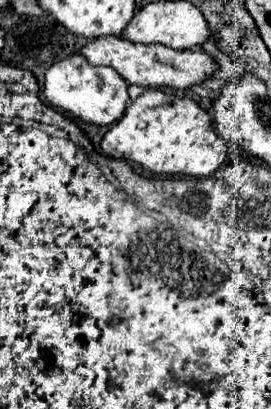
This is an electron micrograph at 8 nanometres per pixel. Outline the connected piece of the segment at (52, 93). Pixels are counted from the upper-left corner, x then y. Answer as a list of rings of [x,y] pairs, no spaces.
[[[73,54],[65,60],[55,62],[47,72],[45,72],[45,98],[49,104],[55,108],[61,108],[65,112],[75,114],[77,118],[91,122],[91,124],[113,124],[121,120],[125,108],[127,108],[127,82],[107,66],[91,66],[83,56]]]

